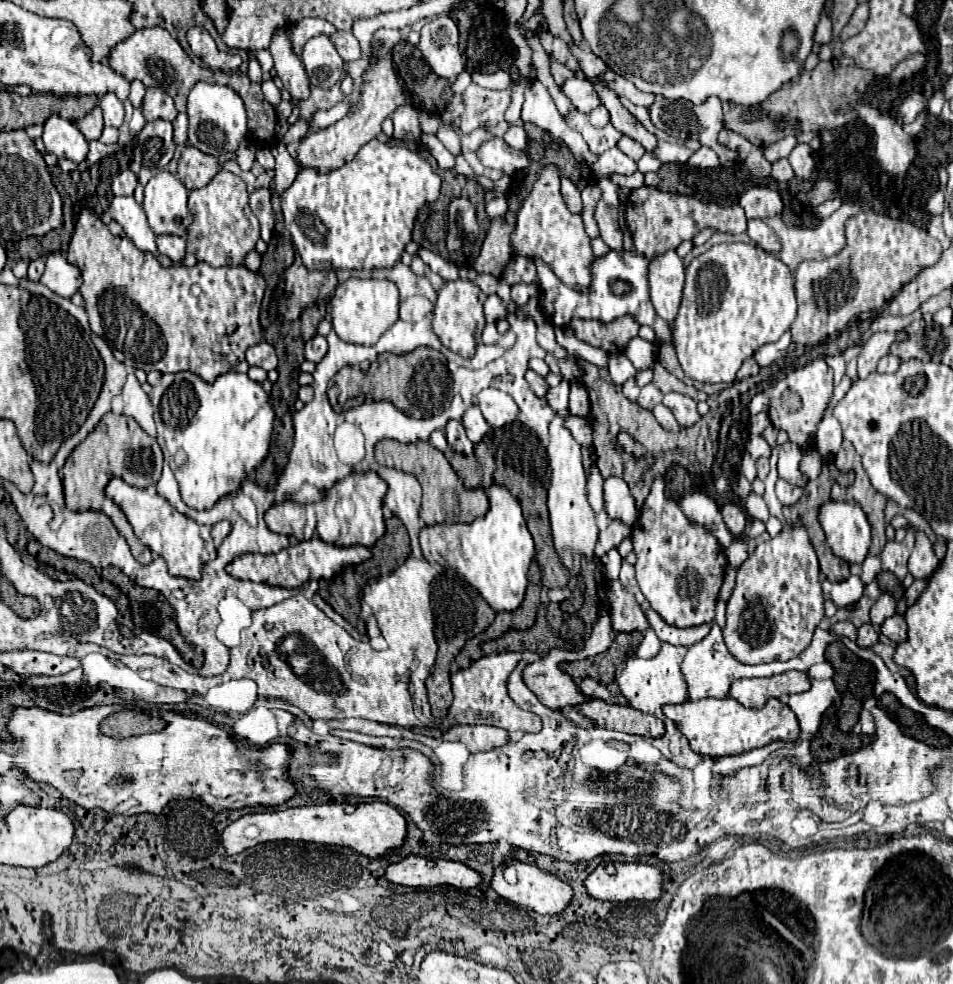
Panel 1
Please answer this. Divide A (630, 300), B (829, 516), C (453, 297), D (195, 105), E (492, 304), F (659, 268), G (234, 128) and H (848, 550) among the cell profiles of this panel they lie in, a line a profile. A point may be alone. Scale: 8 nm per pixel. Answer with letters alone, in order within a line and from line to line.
A
B H
C
D G
E
F

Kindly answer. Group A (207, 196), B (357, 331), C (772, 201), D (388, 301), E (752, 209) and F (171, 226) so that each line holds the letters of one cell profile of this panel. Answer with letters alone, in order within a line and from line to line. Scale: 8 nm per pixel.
A
B D
C E
F

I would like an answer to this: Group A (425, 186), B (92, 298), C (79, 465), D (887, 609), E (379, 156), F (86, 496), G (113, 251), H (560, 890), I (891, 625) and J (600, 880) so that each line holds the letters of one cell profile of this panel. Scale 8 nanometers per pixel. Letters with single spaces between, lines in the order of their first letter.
A E
B G
C F
D
H
I
J

